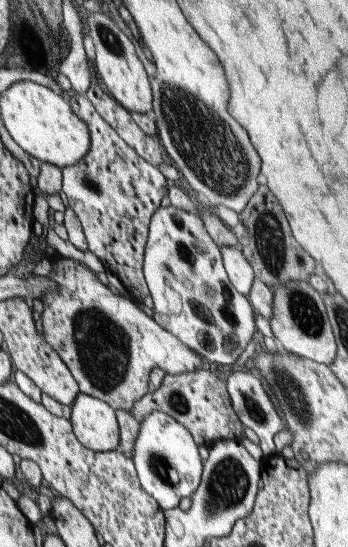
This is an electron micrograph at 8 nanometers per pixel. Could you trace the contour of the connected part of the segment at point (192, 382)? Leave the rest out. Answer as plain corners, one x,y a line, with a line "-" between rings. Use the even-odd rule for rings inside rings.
196,368
194,372
182,372
176,376
166,374
160,388
156,388
152,394
156,396
154,400
136,402
132,408
138,422
144,418
144,414
160,410
164,414
170,414
182,426
186,426
198,446
208,446
214,440
234,440
234,436
242,434
242,422
238,420
232,408
226,390
226,380
218,378
216,372
208,372
208,368

